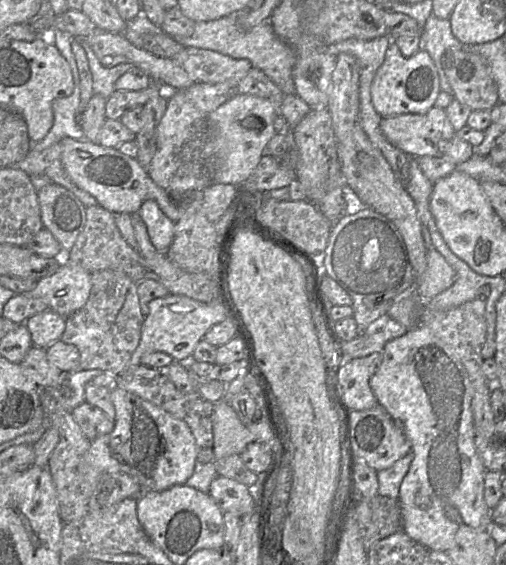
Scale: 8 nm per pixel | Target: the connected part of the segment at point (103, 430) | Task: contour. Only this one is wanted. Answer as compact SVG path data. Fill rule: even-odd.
M87 402L74 408L71 415L90 441L111 433L114 428L114 420L110 420L101 409Z

